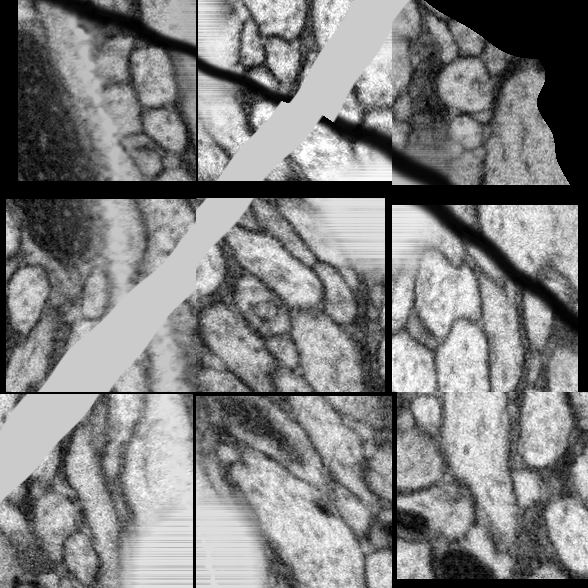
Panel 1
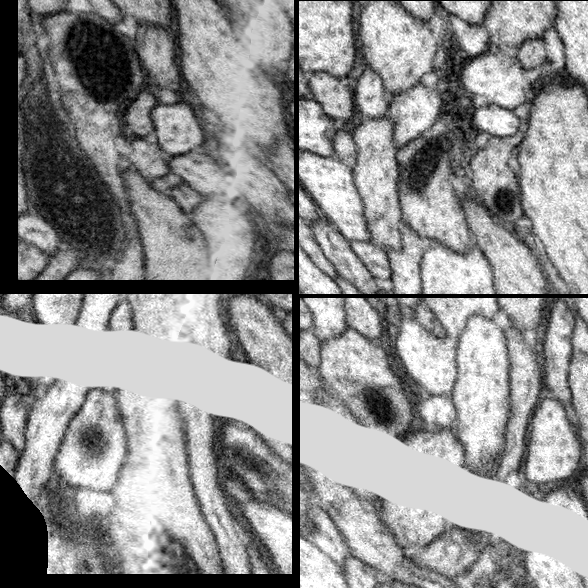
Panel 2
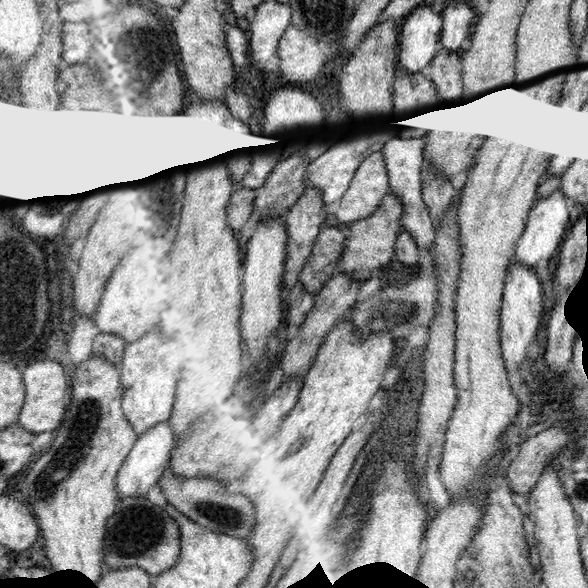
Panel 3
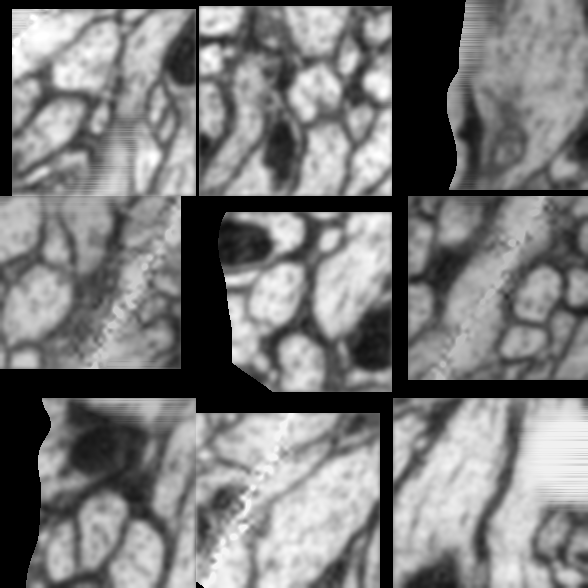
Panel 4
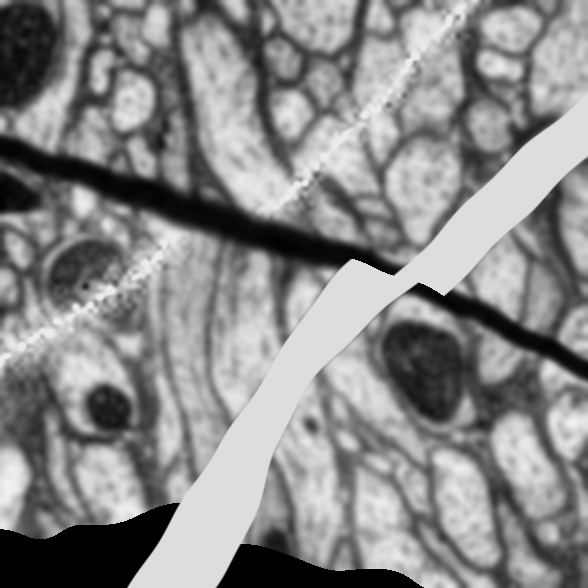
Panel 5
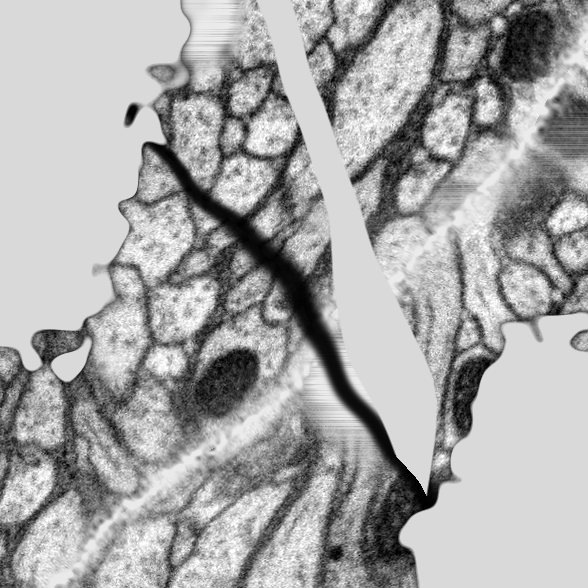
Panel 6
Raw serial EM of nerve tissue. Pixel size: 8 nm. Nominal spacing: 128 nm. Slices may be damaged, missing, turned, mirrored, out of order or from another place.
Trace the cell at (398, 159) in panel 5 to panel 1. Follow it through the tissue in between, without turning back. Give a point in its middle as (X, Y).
(442, 295)

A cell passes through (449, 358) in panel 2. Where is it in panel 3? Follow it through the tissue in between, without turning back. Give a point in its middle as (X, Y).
(146, 373)

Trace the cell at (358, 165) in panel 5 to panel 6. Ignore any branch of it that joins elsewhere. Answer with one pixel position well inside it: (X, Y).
(241, 184)

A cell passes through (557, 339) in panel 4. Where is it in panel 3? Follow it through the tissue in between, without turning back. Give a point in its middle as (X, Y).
(444, 70)

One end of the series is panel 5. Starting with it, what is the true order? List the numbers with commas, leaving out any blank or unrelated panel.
5, 6, 2, 1, 4, 3

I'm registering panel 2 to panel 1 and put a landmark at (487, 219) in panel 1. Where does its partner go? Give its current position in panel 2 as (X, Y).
(521, 185)

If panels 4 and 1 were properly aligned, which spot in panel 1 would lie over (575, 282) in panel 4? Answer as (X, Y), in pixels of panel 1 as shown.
(116, 50)

